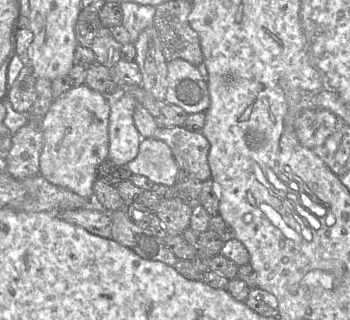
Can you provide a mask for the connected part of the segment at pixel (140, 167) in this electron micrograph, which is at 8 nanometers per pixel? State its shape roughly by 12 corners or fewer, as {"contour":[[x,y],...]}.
{"contour":[[143,138],[124,167],[173,186],[179,167],[162,140]]}

